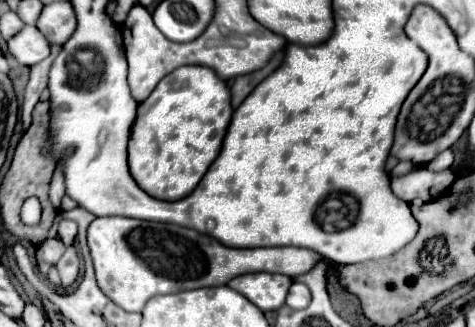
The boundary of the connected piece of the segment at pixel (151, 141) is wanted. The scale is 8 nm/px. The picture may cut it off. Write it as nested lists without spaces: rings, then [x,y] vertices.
[[[189,65],[169,73],[155,87],[153,95],[139,105],[131,129],[129,171],[137,185],[151,197],[163,201],[179,201],[191,195],[219,155],[231,115],[229,87],[215,71],[201,65]]]

